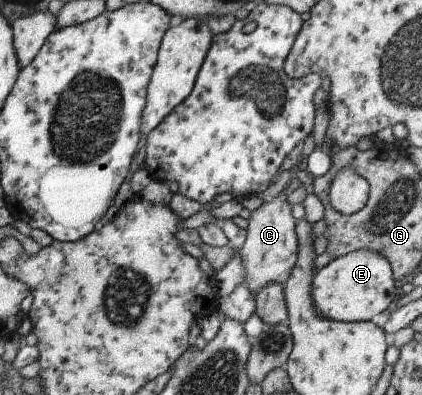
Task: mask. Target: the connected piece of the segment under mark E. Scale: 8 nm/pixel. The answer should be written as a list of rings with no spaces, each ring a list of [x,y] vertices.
[[[358,249],[331,260],[317,271],[310,281],[310,297],[314,311],[324,319],[344,323],[376,321],[397,299],[394,282],[390,265],[380,253]]]

